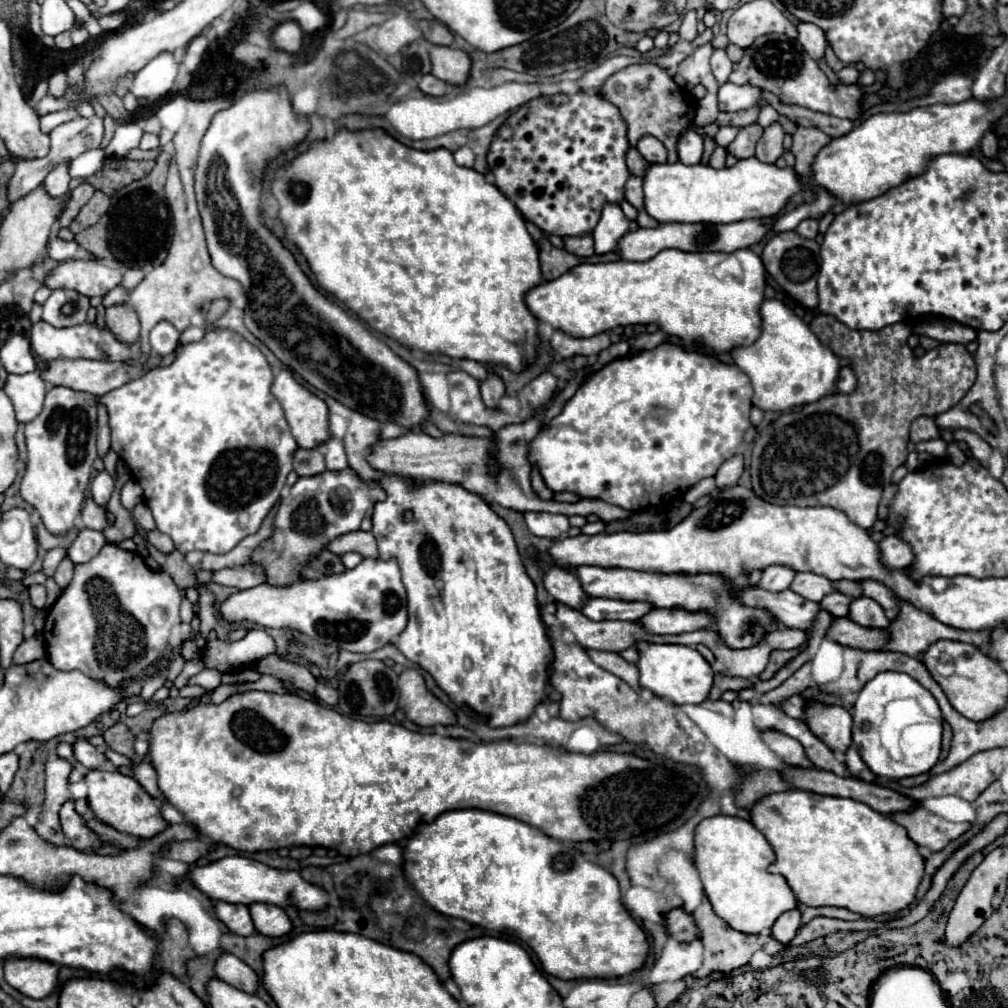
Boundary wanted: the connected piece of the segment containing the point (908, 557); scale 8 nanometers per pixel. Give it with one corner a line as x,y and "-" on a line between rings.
888,535
878,545
880,545
882,561
890,569
906,569
906,567
910,567
914,563
914,551
912,551
912,547
906,541
902,541
900,537

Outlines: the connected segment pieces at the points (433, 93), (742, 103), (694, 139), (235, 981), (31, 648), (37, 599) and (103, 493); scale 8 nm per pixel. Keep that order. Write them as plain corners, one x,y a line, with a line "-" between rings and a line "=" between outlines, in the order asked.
424,75
424,77
420,79
418,87
420,87
420,91
422,91
424,95
430,95
430,97
442,97
444,91
446,91
446,83
440,81
440,79
436,79
434,75
=
724,83
718,91
718,109
720,111
742,111
750,109
758,103
760,99
760,89
750,87
750,85
734,85
734,83
=
684,129
678,139
678,159
686,165
694,165
700,161
704,151
702,137
694,129
=
224,953
222,957
218,957
216,977
222,979
224,983
244,991
244,993
256,993
256,989
258,989
256,971
230,953
=
30,637
30,639
26,639
26,641
16,649
16,653
14,653
14,663
16,663
16,665
26,665
26,663
32,663
32,661
40,659
42,655
44,655
42,645
40,645
34,637
=
32,585
28,587
30,589
30,599
32,599
32,605
42,609
46,605
46,587
44,585
=
106,471
98,473
98,475
92,479
92,483
90,483
90,493
92,493
94,501
96,501
98,505
102,505
102,507
108,503
112,491
114,491
114,479
112,479

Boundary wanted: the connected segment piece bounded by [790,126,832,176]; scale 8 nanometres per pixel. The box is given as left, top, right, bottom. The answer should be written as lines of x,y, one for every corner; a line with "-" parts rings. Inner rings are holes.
800,127
792,135
793,144
790,150
796,158
794,169
800,176
812,175
812,163
822,147
826,147
832,137
816,127

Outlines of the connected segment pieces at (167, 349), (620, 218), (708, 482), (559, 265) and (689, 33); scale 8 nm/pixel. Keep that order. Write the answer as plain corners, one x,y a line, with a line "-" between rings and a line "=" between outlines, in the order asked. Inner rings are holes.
158,323
152,331
150,331
150,343
152,343
152,349
158,353
158,355
168,355
176,349
178,345
178,329
172,325
172,323
=
606,205
602,209
602,217
598,225
592,231
596,253
604,255
614,251
618,247
618,241
628,233
628,225
630,221
624,217
618,205
=
714,477
702,479
702,481
698,481
694,487
690,487
690,491
686,491
684,501
686,501
686,503
694,503
694,501
698,501
702,495
712,493
714,489
716,489
716,485
714,485
=
548,239
540,243
540,265
542,265
542,275
546,281
554,281
560,275
564,275
568,269
580,265
580,259
576,255
570,255
564,249
556,249
550,245
=
688,11
682,19
682,27
680,27
680,37
686,41
694,41
696,39
696,11

